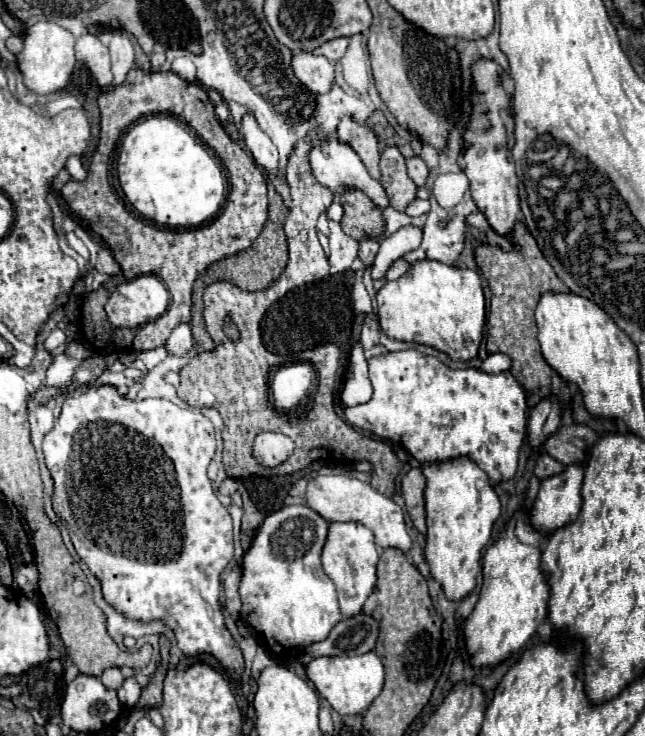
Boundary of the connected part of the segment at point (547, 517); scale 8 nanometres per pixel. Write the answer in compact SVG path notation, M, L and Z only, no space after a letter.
M574 462L568 464L564 472L554 474L550 478L544 478L538 490L538 498L532 506L532 524L536 528L544 528L546 534L560 528L560 524L568 524L568 520L576 520L576 512L580 512L582 504L582 482L584 482L584 464Z

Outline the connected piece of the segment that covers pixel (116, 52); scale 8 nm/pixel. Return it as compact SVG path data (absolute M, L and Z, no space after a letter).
M120 30L112 32L110 42L110 58L112 58L112 72L114 72L114 86L124 82L124 76L134 66L134 48L128 36Z

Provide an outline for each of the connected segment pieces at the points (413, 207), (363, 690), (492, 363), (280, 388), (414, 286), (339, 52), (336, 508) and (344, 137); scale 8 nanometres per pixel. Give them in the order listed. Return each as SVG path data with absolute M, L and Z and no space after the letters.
M416 198L416 200L412 200L412 202L408 204L406 214L408 214L408 216L422 216L422 214L426 214L428 210L430 210L430 202Z
M374 652L352 658L316 658L306 666L306 676L314 682L320 698L328 700L328 704L342 716L364 712L384 686L384 666Z
M502 353L490 354L484 362L482 362L482 370L488 374L498 374L498 372L506 372L512 368L512 360Z
M294 362L280 368L272 380L272 394L276 406L282 410L296 408L296 400L308 398L314 388L316 370L308 362Z
M420 260L394 282L386 282L378 294L378 318L386 336L418 342L446 352L452 360L472 360L478 354L484 322L486 298L482 280L474 270L462 270L436 260Z
M334 38L334 40L328 40L326 44L322 44L320 48L316 48L314 52L326 56L332 62L338 62L346 54L348 44L350 44L350 38Z
M316 476L308 482L306 488L306 502L312 510L316 510L320 516L324 516L326 522L360 522L366 528L374 532L376 544L380 548L398 548L402 552L408 552L412 542L406 532L404 514L398 504L392 502L392 498L380 494L374 490L368 482L362 482L354 476Z
M344 118L338 124L338 138L340 138L340 142L348 144L360 156L368 174L374 180L378 180L380 178L380 170L378 170L380 154L378 154L378 140L376 140L374 132L364 124L356 124L354 120Z

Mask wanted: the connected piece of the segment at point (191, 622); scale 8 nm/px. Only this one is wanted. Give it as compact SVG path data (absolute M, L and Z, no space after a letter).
M108 384L68 398L54 428L44 436L44 458L54 480L54 512L66 522L76 554L98 578L104 600L128 620L164 622L176 634L184 656L212 654L240 680L244 656L226 630L218 602L220 574L234 556L234 542L232 518L216 498L206 476L214 450L212 422L200 410L180 408L168 400L154 398L134 402L122 398Z

